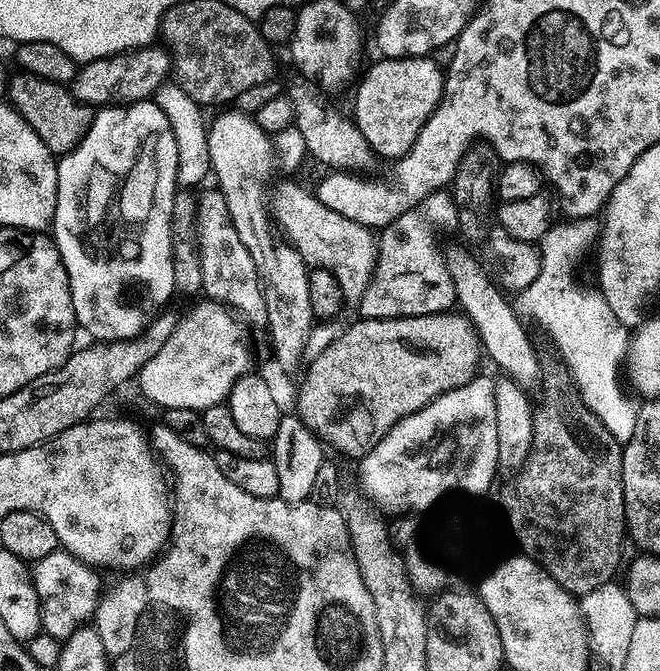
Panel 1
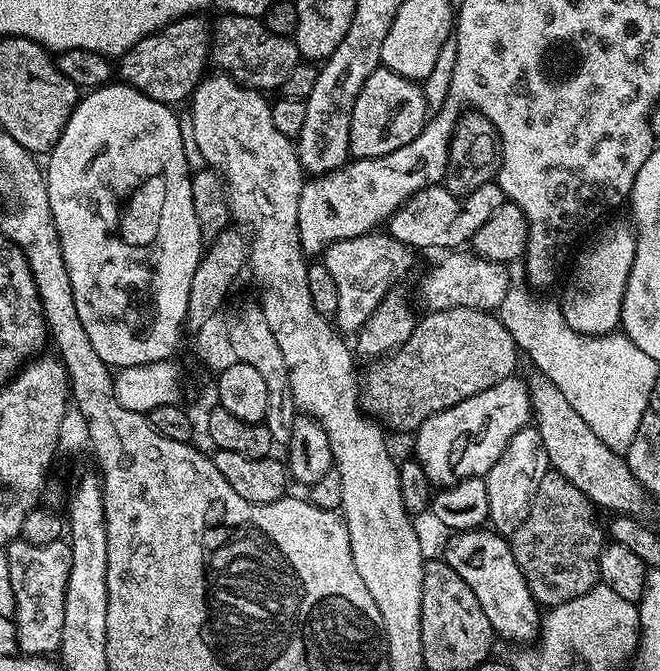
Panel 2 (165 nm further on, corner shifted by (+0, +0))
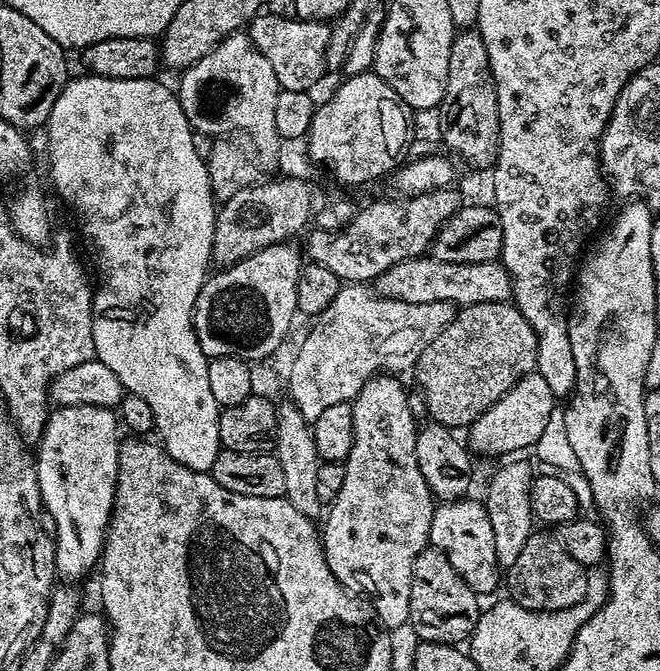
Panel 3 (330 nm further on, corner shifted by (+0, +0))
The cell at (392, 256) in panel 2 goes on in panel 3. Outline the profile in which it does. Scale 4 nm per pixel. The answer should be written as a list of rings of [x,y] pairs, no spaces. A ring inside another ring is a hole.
[[[425,254],[416,257],[415,260],[403,260],[390,266],[390,270],[386,270],[374,281],[374,288],[379,295],[388,296],[391,300],[405,300],[406,302],[446,302],[448,300],[457,306],[467,306],[482,302],[507,301],[512,295],[512,277],[509,276],[503,264],[496,260],[459,264],[458,262],[433,260],[431,255]]]

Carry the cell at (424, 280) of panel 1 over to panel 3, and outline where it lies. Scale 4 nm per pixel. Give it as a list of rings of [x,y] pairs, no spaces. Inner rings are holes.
[[[392,374],[372,377],[352,401],[354,442],[348,459],[343,461],[346,482],[342,484],[338,498],[334,498],[327,509],[328,521],[322,524],[324,557],[330,570],[337,580],[357,584],[372,599],[370,608],[375,619],[388,630],[408,624],[414,562],[420,551],[429,547],[428,535],[434,511],[434,497],[426,478],[422,478],[422,470],[418,470],[418,420],[411,414],[407,400],[409,393],[399,380]]]

